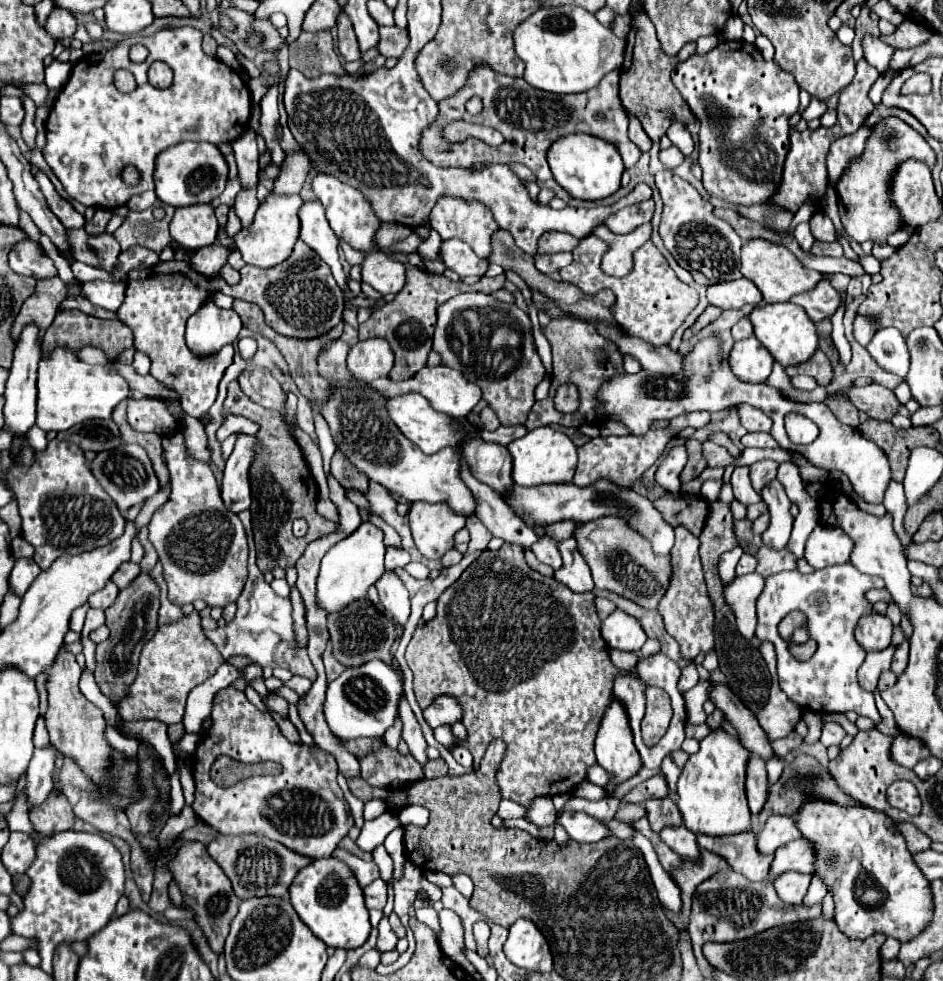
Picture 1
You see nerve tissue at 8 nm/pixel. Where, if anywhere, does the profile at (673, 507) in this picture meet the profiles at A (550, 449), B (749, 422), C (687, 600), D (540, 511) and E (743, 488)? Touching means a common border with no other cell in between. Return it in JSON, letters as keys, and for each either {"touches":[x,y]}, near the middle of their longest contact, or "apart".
{"A":"apart","B":"apart","C":{"touches":[687,530]},"D":{"touches":[662,515]},"E":"apart"}

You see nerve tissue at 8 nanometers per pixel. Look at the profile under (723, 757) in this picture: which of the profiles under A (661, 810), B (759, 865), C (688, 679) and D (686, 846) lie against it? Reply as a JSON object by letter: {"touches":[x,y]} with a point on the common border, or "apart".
{"A":{"touches":[678,810]},"B":{"touches":[724,834]},"C":"apart","D":{"touches":[689,828]}}

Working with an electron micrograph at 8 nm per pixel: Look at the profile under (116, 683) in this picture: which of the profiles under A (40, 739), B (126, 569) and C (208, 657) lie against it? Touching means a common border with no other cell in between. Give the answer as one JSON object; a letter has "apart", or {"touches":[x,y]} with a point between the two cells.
{"A":"apart","B":{"touches":[131,580]},"C":{"touches":[137,667]}}

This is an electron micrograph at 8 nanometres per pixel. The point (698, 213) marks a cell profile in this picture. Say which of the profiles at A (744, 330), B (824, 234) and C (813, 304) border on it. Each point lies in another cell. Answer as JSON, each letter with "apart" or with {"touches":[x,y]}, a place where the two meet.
{"A":"apart","B":"apart","C":"apart"}

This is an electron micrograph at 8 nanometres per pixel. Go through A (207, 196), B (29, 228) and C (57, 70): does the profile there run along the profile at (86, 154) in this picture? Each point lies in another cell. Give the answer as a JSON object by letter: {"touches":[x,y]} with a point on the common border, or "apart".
{"A":{"touches":[171,146]},"B":"apart","C":{"touches":[67,78]}}

